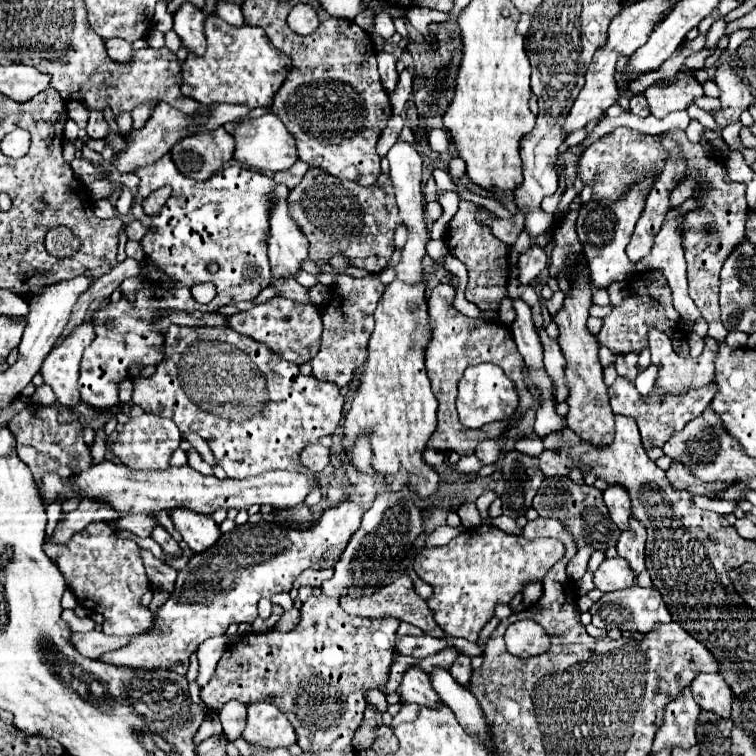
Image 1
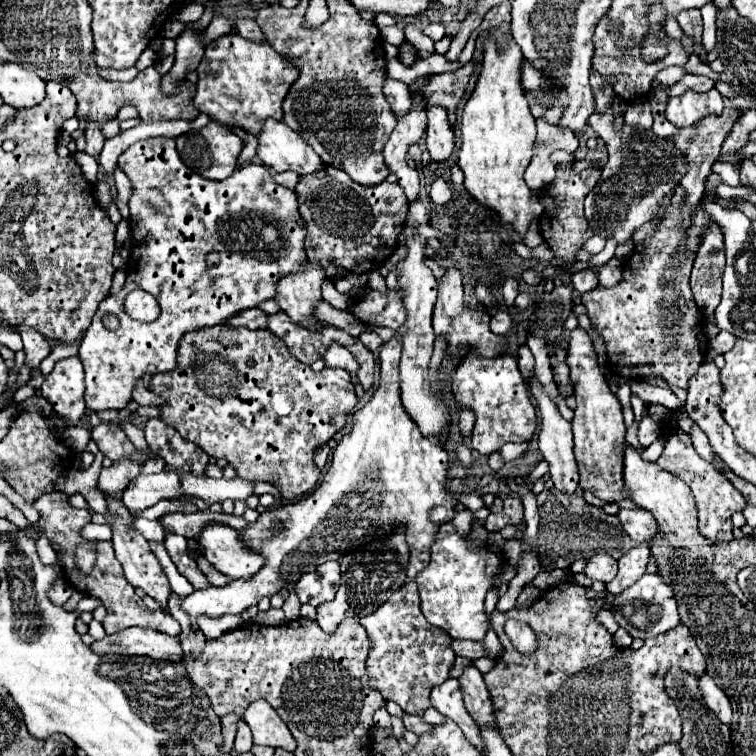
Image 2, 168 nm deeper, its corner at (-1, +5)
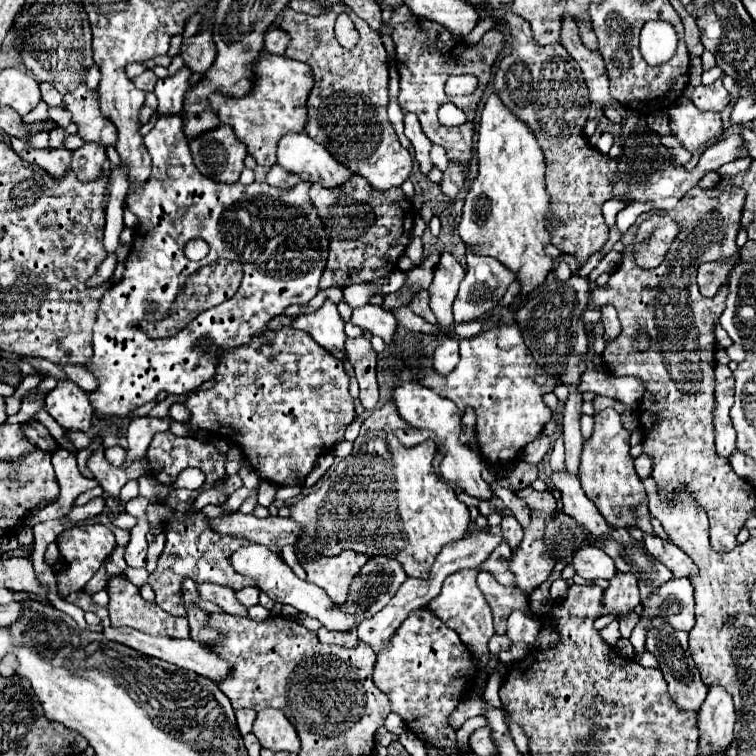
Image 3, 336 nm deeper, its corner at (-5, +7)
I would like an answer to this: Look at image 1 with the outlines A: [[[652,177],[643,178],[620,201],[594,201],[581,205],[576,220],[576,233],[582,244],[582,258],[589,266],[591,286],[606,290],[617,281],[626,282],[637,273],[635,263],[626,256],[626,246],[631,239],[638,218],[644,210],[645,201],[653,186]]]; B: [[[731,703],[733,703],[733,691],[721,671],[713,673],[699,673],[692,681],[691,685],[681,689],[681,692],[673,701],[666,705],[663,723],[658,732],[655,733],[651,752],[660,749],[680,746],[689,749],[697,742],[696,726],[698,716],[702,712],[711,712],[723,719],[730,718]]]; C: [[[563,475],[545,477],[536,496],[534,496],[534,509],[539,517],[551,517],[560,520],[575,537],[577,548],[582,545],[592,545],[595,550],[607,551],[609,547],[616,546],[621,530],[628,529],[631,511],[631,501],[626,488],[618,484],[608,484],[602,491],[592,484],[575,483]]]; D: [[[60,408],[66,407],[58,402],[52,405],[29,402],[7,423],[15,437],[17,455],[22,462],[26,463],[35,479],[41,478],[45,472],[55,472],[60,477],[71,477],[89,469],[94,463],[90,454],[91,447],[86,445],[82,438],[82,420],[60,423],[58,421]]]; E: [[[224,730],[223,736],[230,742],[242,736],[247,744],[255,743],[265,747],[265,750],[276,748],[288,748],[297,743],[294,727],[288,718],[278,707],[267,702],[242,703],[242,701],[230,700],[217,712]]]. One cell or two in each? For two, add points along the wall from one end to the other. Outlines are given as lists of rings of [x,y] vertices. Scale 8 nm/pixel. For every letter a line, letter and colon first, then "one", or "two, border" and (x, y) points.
A: one
B: two, border (689, 686), (693, 700), (702, 711)
C: two, border (603, 492), (602, 499), (607, 508), (608, 516), (620, 530)
D: one
E: two, border (248, 704), (246, 707), (246, 724), (241, 735)

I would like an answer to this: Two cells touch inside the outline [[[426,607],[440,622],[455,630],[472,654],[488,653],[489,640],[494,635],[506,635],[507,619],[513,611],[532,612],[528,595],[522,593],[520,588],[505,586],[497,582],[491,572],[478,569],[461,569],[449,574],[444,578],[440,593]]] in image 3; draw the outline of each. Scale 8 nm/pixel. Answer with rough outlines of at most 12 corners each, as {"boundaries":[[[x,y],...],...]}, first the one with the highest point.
{"boundaries":[[[478,569],[444,578],[426,607],[469,651],[488,653],[492,611]],[[478,571],[494,635],[506,635],[513,611],[532,612],[528,595]]]}

